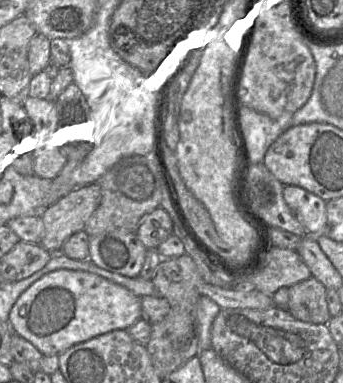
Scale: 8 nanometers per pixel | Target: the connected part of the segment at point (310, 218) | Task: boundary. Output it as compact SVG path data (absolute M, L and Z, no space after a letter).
M285 185L283 197L308 234L320 235L327 221L326 201L296 185Z

